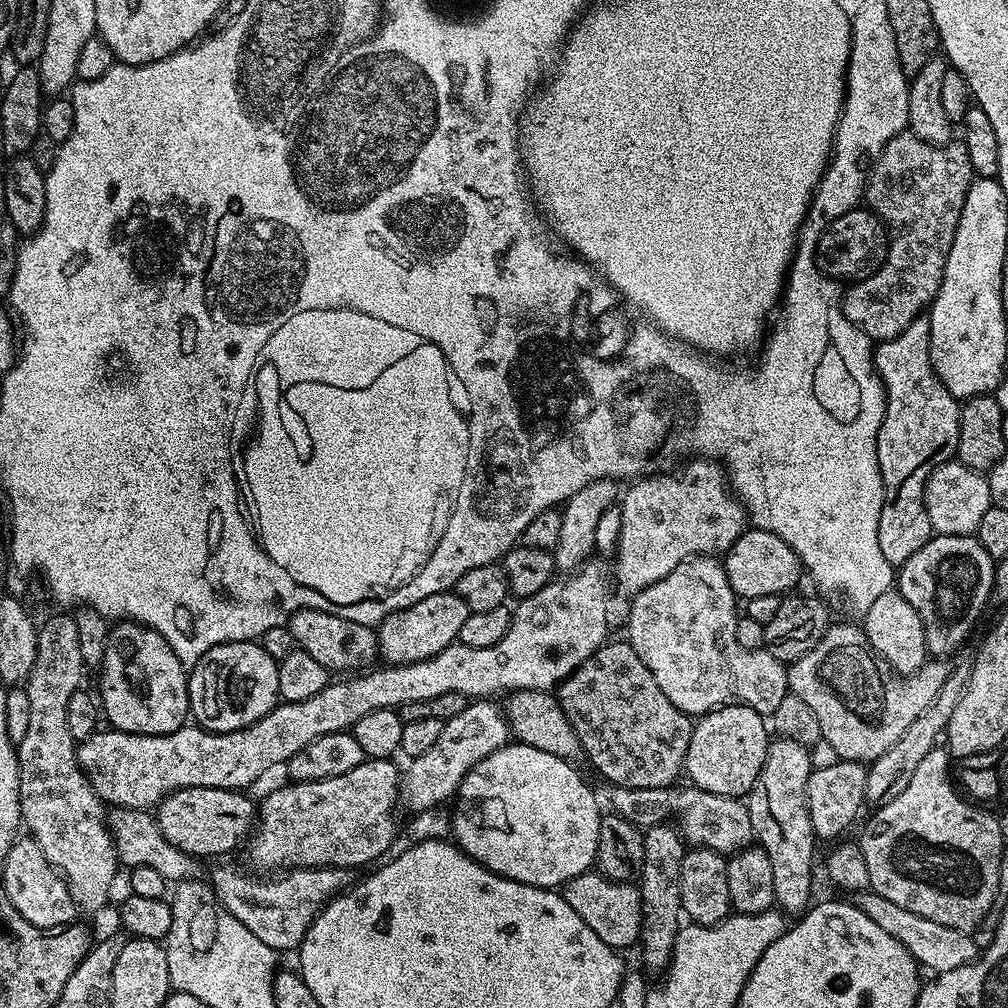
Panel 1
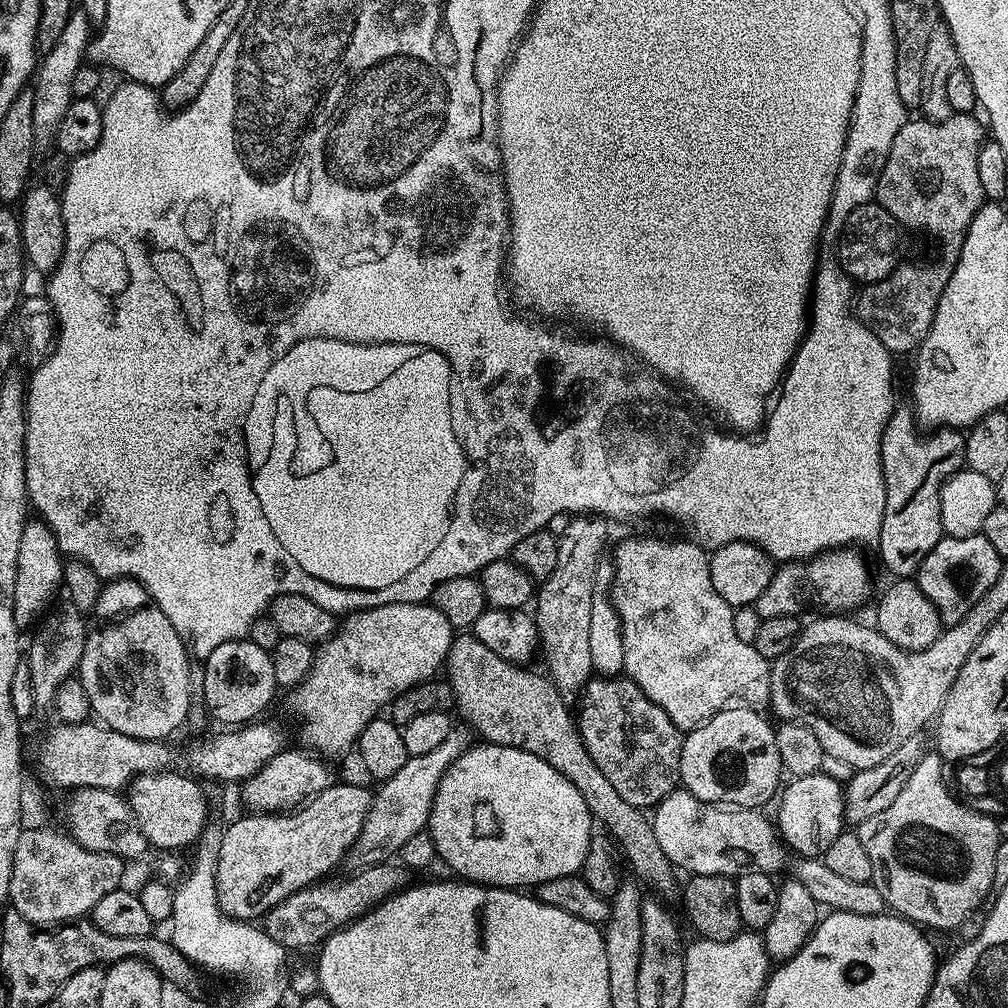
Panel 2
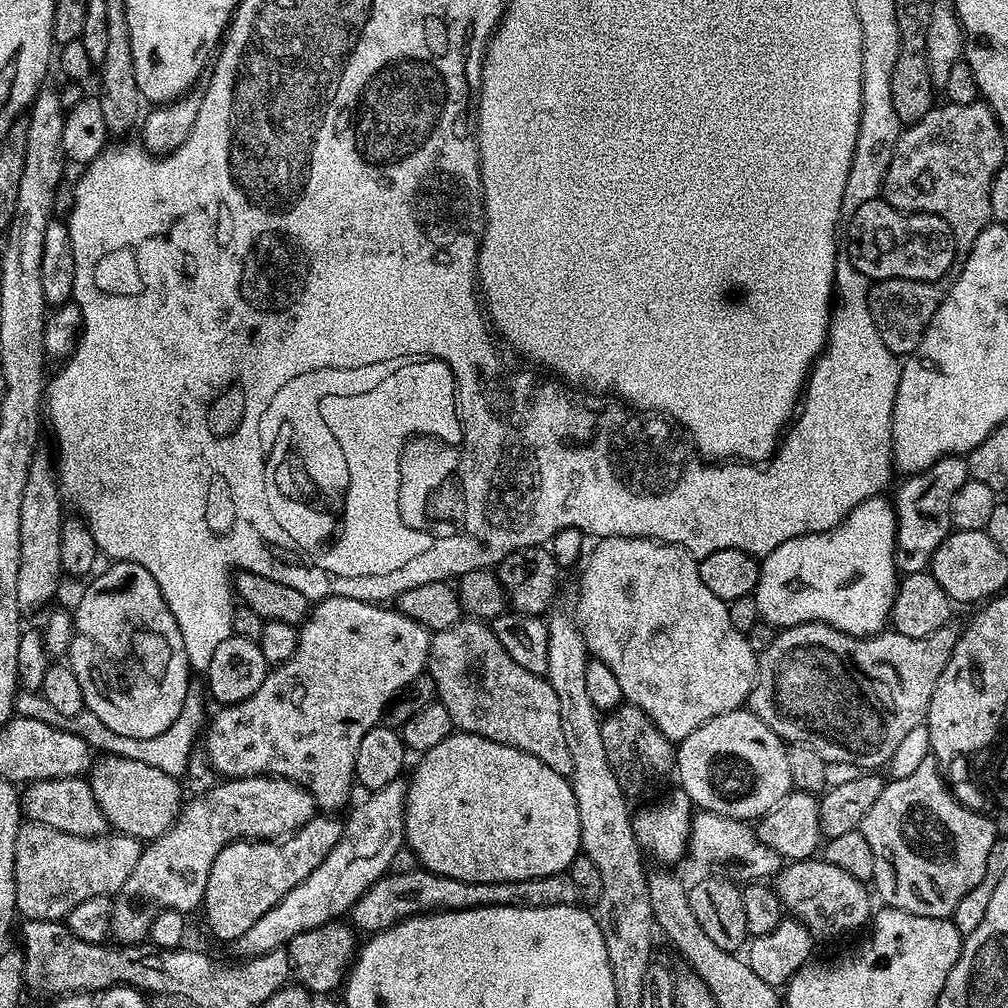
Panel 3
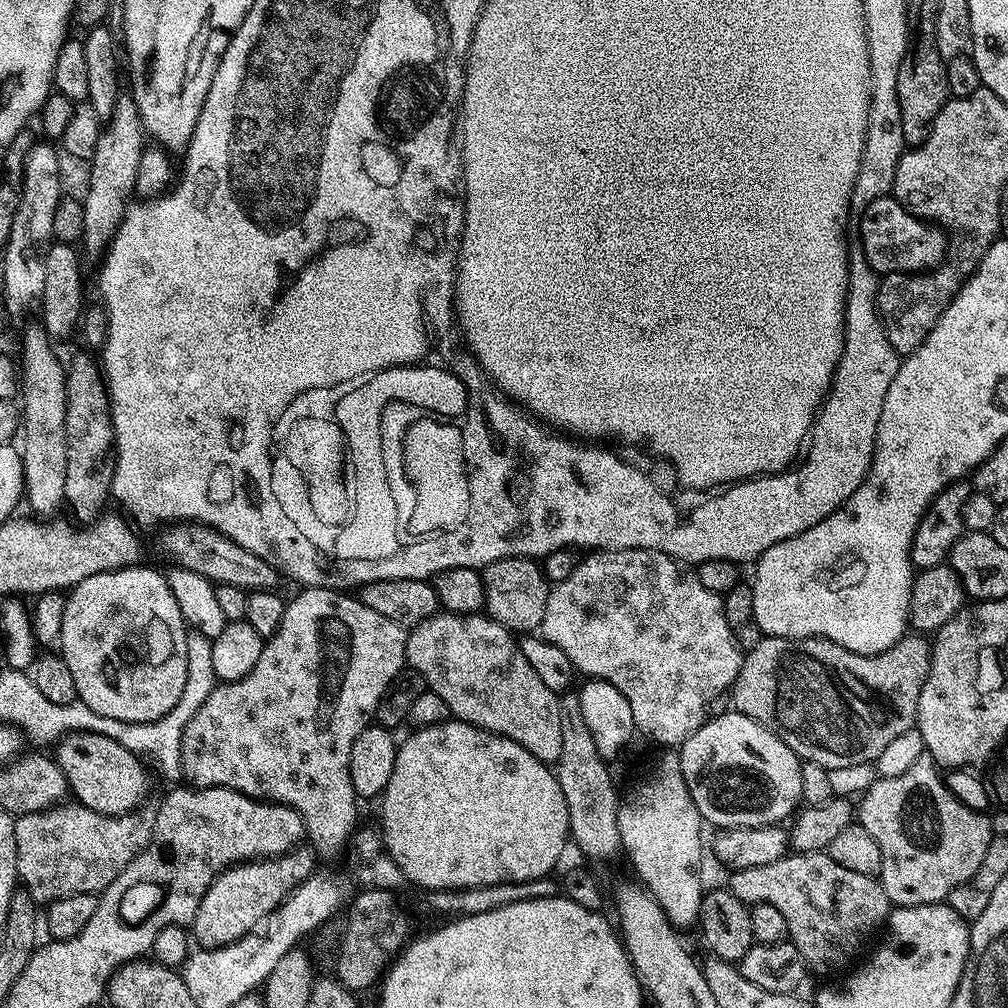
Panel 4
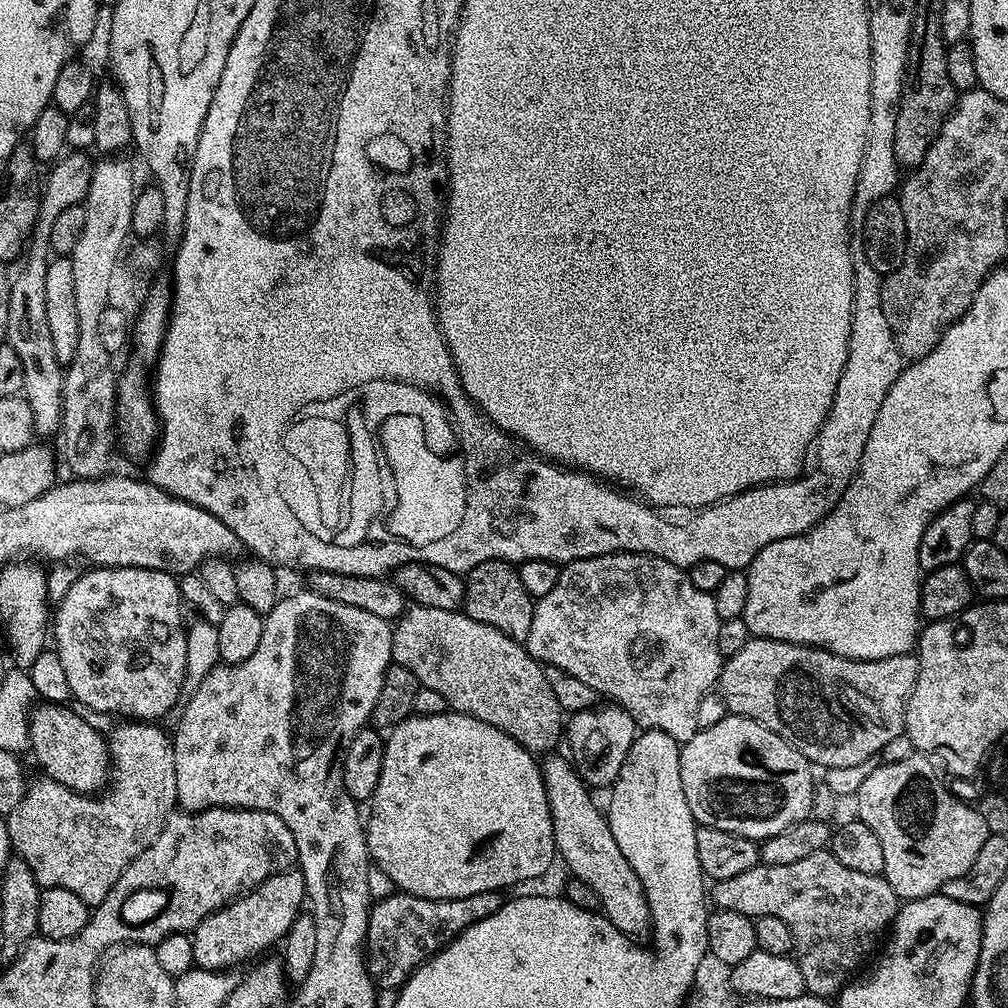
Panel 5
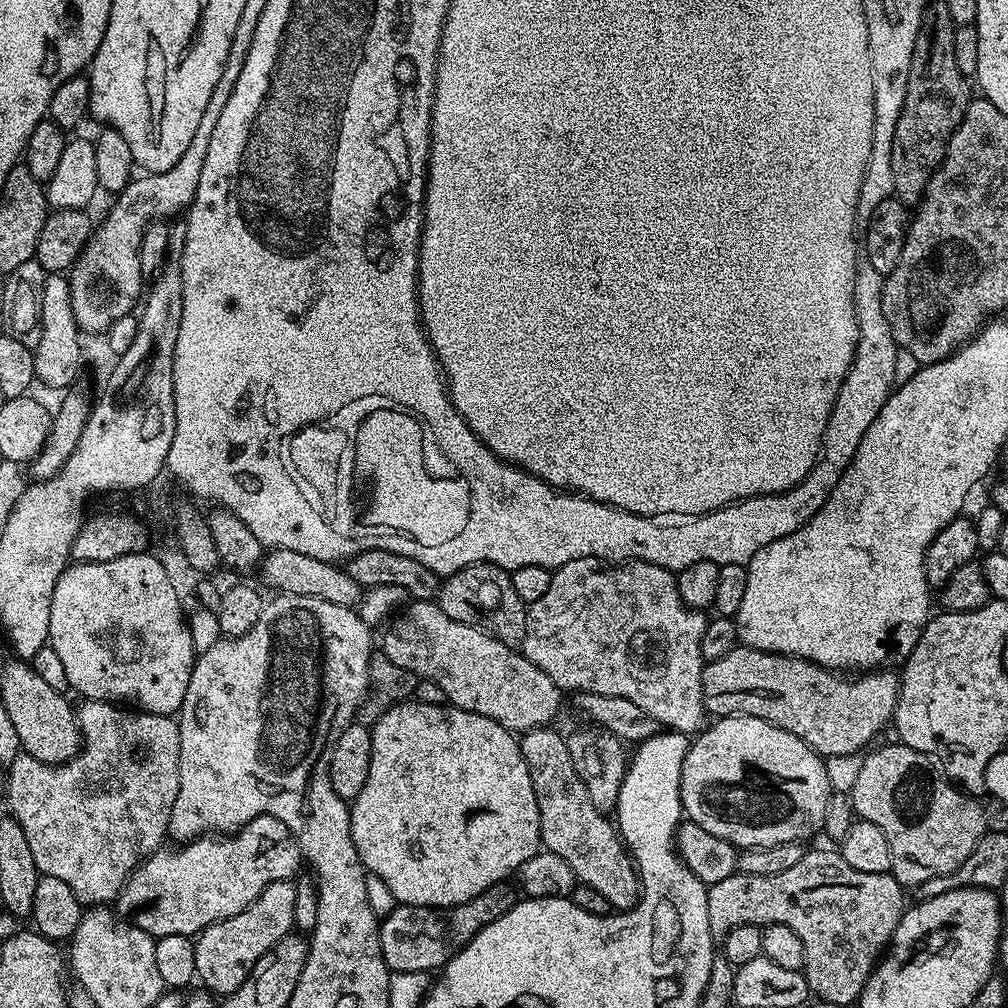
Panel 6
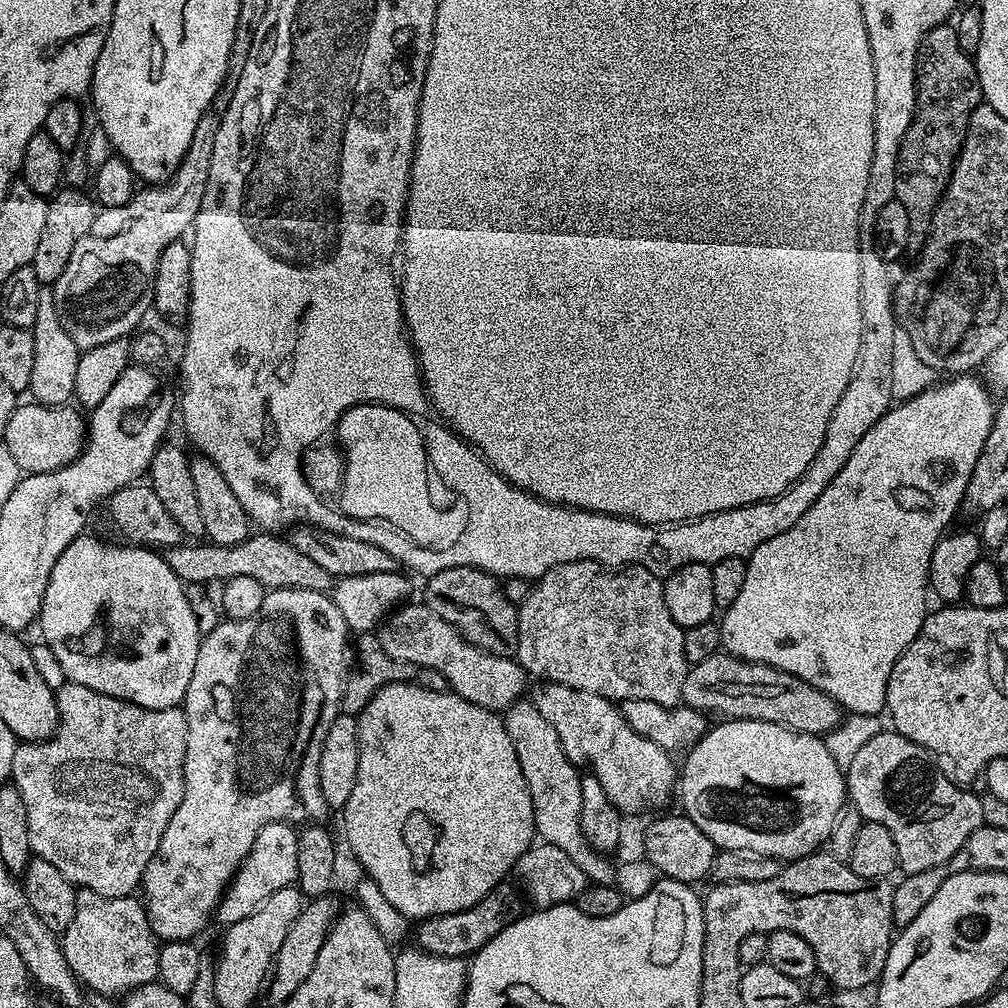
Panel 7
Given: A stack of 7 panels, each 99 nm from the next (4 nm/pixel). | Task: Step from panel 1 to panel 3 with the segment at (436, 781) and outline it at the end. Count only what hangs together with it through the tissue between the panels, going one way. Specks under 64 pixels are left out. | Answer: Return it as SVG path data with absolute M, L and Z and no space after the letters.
M398 779L386 786L369 791L365 796L368 797L349 814L334 850L330 850L330 854L326 854L326 858L322 858L318 870L314 870L314 874L310 874L310 878L298 882L298 886L294 886L294 890L290 890L290 894L286 894L286 898L282 898L282 902L278 902L270 910L266 910L266 914L262 918L258 918L258 922L254 922L254 926L250 926L250 930L246 930L246 934L242 934L236 939L234 948L241 952L239 954L241 957L251 958L272 952L278 946L290 942L290 938L302 934L307 928L317 928L323 924L339 921L343 917L340 916L343 912L344 915L351 913L358 898L362 898L362 894L366 894L366 890L370 890L370 886L374 886L374 882L378 882L386 875L390 869L390 858L394 858L394 853L399 848L405 847L406 844L404 803L408 797L408 784L403 779Z

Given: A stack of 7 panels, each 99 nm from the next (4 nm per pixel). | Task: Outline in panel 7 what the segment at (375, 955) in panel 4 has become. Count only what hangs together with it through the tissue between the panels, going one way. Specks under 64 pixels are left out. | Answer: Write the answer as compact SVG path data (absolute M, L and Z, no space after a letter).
M500 881L484 895L474 906L454 914L432 916L421 921L416 936L417 945L426 952L442 957L466 958L473 955L495 934L501 933L506 926L512 925L524 914L524 900L521 891L509 881Z

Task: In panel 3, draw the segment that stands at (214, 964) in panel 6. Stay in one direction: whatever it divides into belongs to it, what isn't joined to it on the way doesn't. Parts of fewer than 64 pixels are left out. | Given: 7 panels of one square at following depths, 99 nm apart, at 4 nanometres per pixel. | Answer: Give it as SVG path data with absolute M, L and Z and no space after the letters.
M317 814L297 832L277 841L235 840L233 844L227 844L218 854L218 858L214 858L210 866L210 878L206 878L202 913L204 912L205 918L208 919L209 930L218 939L228 940L228 942L235 942L242 934L246 934L246 930L250 930L250 926L254 926L254 922L258 922L258 918L266 914L266 910L282 902L282 898L286 898L286 894L290 894L290 890L294 890L298 882L310 878L310 874L318 870L322 858L326 858L326 854L334 850L344 829L344 824L336 819L337 817L332 814Z

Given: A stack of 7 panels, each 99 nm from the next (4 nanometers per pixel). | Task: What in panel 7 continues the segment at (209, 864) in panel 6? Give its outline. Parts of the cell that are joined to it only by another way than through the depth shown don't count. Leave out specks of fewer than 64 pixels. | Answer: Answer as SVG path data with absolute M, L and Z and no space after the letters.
M268 822L264 829L257 831L252 838L252 849L248 851L243 864L235 869L231 884L219 904L216 905L215 919L227 926L250 918L278 890L293 887L296 883L296 837L297 829L287 822Z

